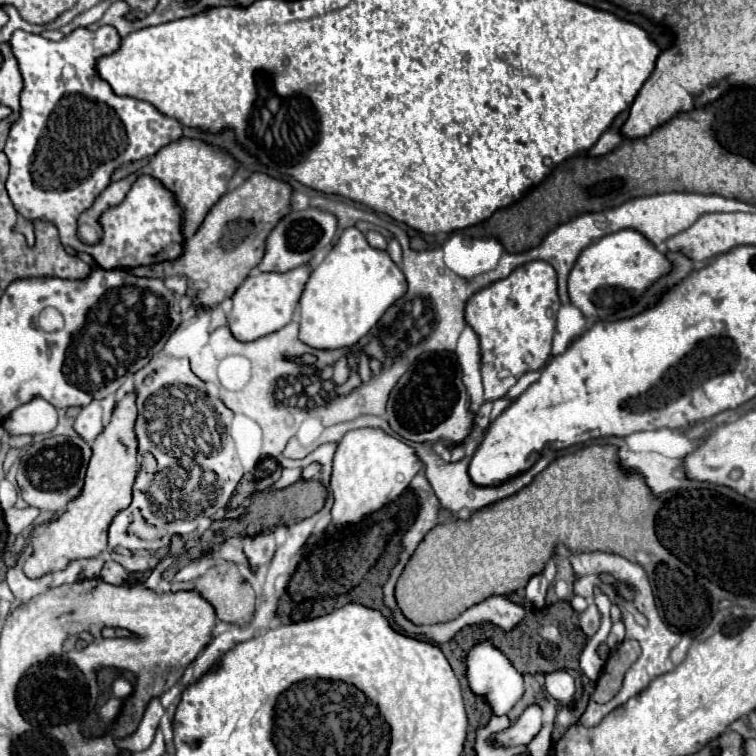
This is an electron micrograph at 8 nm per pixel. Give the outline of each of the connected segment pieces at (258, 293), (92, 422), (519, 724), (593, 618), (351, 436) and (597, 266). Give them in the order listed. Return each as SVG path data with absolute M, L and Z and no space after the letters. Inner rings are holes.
M303 264L303 266L283 272L283 274L267 272L267 274L249 276L233 294L233 310L229 316L231 334L239 342L253 342L253 340L267 336L271 332L277 332L279 328L289 324L293 318L293 312L299 304L299 298L301 298L309 272L311 272L311 266Z
M93 400L81 408L79 416L75 418L75 430L87 444L93 444L99 432L103 432L103 406L99 400Z
M531 704L525 708L525 712L519 716L517 722L509 726L509 730L495 734L493 740L499 746L527 746L541 730L543 726L543 708L539 704Z
M591 602L587 610L579 616L579 622L581 622L581 630L585 632L585 636L593 636L597 632L599 622L601 622L601 612L597 610L595 602Z
M357 428L343 436L337 446L333 460L331 492L335 504L331 510L335 528L345 528L347 524L363 520L367 514L383 508L409 486L411 478L421 470L423 462L415 454L415 448L397 436L381 428Z
M625 228L613 234L607 234L593 244L589 244L581 256L577 258L571 274L569 274L569 296L571 304L575 304L585 318L597 318L595 298L605 298L605 294L613 294L619 298L619 306L635 304L651 284L655 284L661 276L671 272L671 262L663 252L655 248L641 232Z

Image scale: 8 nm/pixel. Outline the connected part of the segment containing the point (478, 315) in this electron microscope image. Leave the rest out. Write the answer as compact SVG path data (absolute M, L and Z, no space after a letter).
M541 260L527 262L507 278L473 294L465 308L465 320L481 340L481 374L487 402L501 398L525 372L545 366L551 354L559 306L557 274L551 264Z

